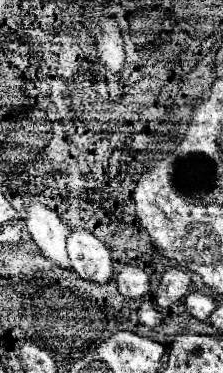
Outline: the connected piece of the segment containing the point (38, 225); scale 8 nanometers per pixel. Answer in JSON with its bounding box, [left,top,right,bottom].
[25,214,71,268]

